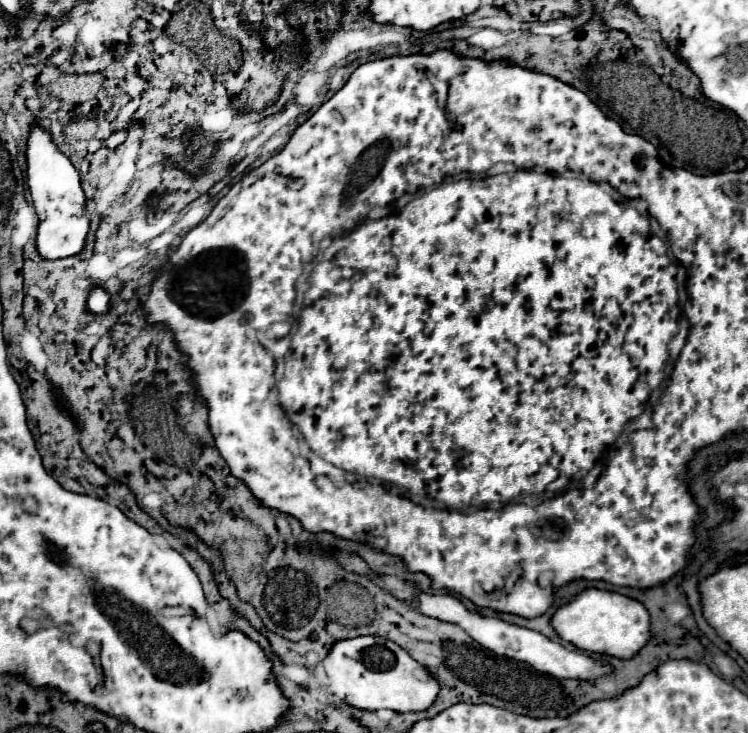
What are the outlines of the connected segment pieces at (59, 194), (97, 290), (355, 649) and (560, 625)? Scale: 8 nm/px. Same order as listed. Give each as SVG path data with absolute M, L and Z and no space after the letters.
M31 128L31 136L27 140L27 184L39 214L39 254L47 260L81 254L89 234L91 212L87 210L79 172L73 168L69 158L57 150L57 146L51 142L51 136L41 128Z
M93 286L89 290L85 310L95 316L105 316L111 310L111 294L103 286Z
M357 636L333 644L325 658L329 690L347 704L361 710L389 708L395 712L423 712L435 704L439 682L415 662L401 646L381 636Z
M585 588L567 604L559 606L551 616L551 626L561 640L571 642L579 650L615 658L631 658L649 640L649 612L645 606L617 592L599 588Z

